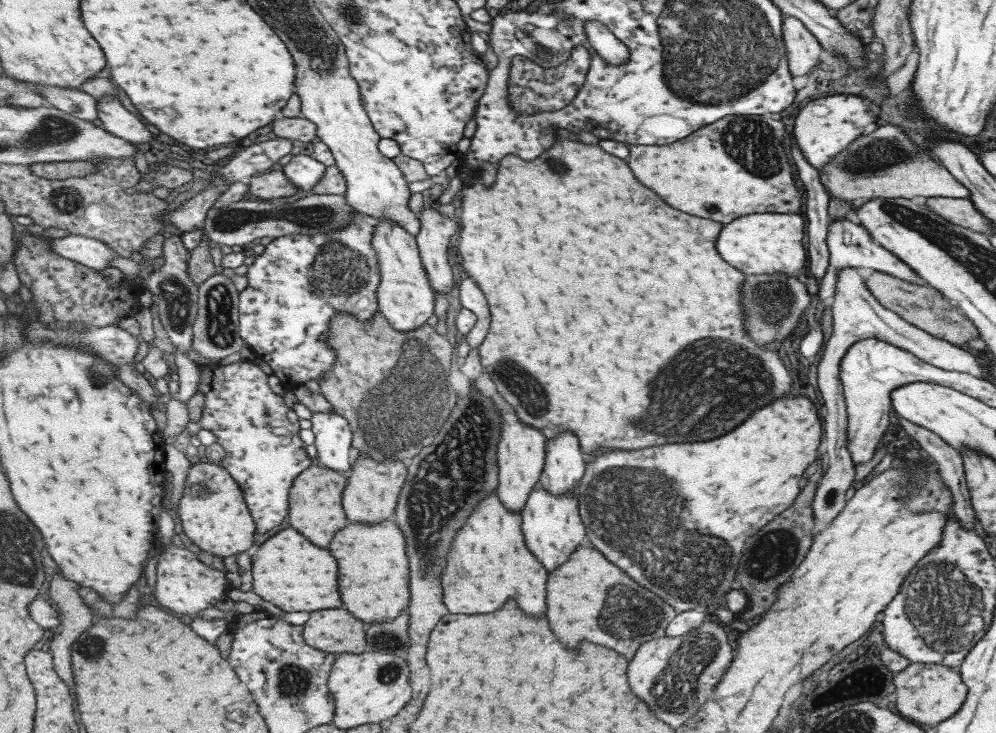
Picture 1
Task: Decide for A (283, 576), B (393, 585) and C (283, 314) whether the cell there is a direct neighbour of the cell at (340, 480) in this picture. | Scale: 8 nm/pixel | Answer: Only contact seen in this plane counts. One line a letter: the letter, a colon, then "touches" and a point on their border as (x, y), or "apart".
A: touches (308, 538)
B: touches (337, 534)
C: apart

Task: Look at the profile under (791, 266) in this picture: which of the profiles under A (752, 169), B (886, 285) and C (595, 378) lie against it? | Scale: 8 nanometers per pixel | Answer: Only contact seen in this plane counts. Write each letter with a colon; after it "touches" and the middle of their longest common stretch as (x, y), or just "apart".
A: touches (760, 212)
B: apart
C: touches (722, 258)

